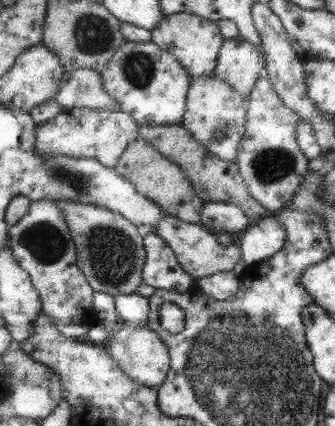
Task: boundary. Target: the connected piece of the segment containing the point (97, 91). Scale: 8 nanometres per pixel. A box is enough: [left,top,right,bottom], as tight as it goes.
[54,69,121,111]

